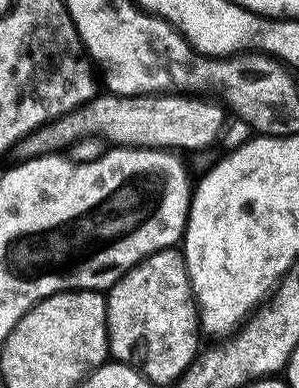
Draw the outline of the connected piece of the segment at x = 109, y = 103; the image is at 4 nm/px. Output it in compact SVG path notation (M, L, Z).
M109 91L103 94L103 97L102 94L95 95L85 105L38 126L17 143L17 151L22 152L21 156L26 159L41 157L65 150L82 138L102 138L111 146L135 149L202 149L214 140L217 142L224 129L223 106L198 95L119 97Z

